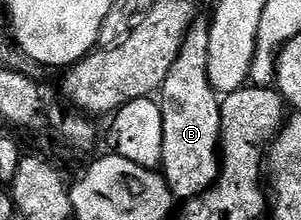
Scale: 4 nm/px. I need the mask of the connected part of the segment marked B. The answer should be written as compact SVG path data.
M196 18L192 22L177 54L177 62L173 62L173 70L169 70L169 78L165 78L157 100L164 118L161 173L174 199L179 202L202 196L214 186L219 177L221 97L213 90L213 82L209 82L210 29L206 19Z

